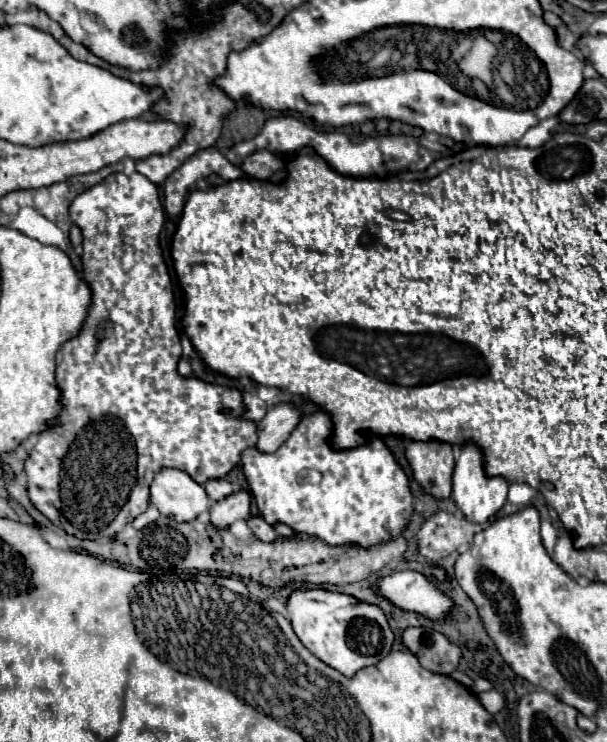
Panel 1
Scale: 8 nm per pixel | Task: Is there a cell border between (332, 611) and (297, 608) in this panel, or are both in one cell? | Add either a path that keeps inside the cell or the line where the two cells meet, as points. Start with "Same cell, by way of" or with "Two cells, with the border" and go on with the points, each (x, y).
Same cell, by way of (314, 609)

